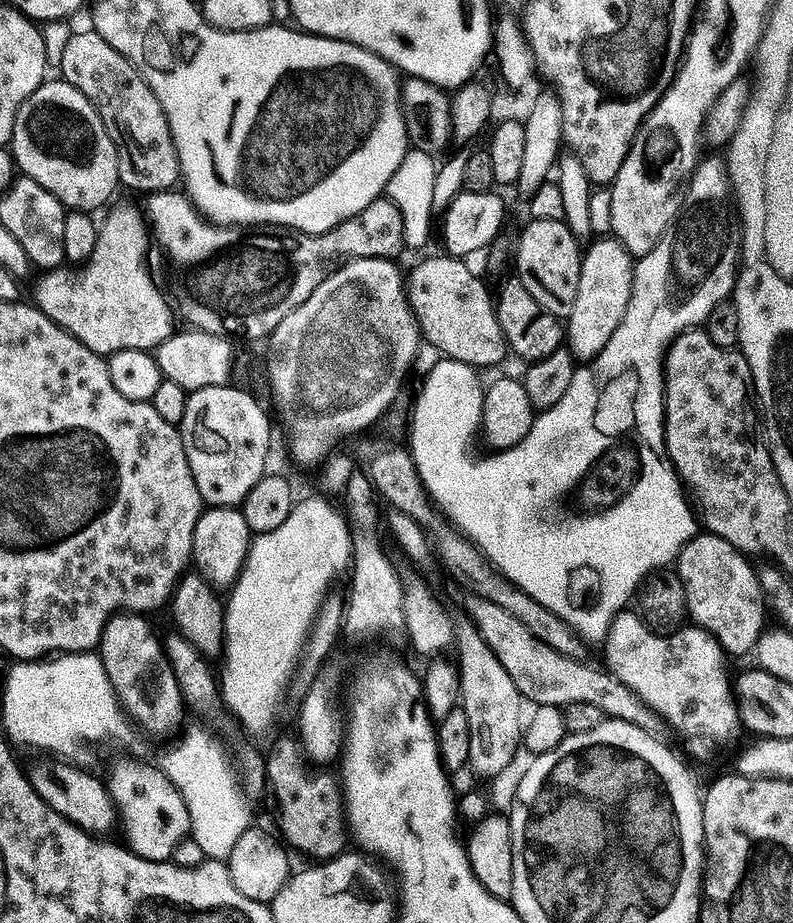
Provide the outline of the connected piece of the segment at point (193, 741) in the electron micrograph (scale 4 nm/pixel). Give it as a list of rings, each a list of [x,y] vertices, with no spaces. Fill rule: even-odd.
[[[187,732],[179,737],[180,745],[165,754],[162,770],[174,782],[190,810],[191,839],[196,840],[207,859],[228,862],[238,840],[253,827],[252,812],[248,809],[250,800],[227,750],[208,732]]]

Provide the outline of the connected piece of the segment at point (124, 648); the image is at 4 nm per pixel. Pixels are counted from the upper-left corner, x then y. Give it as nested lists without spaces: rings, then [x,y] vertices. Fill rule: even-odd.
[[[140,614],[113,616],[104,631],[98,655],[104,661],[108,677],[116,687],[116,696],[133,725],[140,727],[141,724],[152,736],[175,737],[185,727],[186,701],[165,652],[165,641],[156,637],[155,630],[144,620],[147,619]]]

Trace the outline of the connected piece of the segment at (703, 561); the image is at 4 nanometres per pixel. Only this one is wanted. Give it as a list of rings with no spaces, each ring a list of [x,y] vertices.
[[[711,534],[693,536],[692,541],[685,545],[674,564],[675,571],[686,590],[686,602],[691,623],[695,627],[709,632],[724,647],[725,653],[732,658],[735,656],[751,657],[755,653],[756,647],[760,645],[760,640],[766,631],[766,625],[764,625],[766,597],[764,588],[760,585],[757,569],[752,569],[752,564],[753,561],[734,546],[730,546],[730,542]]]

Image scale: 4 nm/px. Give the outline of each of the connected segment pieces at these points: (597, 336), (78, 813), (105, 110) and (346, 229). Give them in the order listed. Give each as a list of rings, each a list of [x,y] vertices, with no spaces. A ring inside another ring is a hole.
[[[600,238],[592,246],[589,252],[587,249],[583,253],[578,302],[574,302],[574,310],[566,320],[567,347],[580,362],[591,362],[598,354],[602,354],[602,350],[608,348],[610,338],[614,338],[614,330],[624,324],[636,277],[634,258],[621,246],[619,240]]]
[[[43,759],[32,770],[29,769],[28,777],[35,792],[52,810],[62,814],[72,824],[78,825],[84,832],[88,832],[98,838],[108,836],[119,823],[119,812],[108,792],[107,785],[92,776],[90,773],[80,770],[77,765],[67,761],[54,761]]]
[[[94,30],[77,31],[63,55],[59,71],[96,108],[118,150],[120,182],[132,192],[171,192],[182,180],[180,159],[162,102],[150,90],[144,76],[106,38]]]
[[[381,198],[366,206],[362,214],[341,224],[335,232],[328,232],[324,236],[302,235],[302,240],[304,248],[300,248],[300,268],[304,268],[304,272],[320,272],[320,268],[324,268],[324,272],[333,272],[334,266],[339,265],[345,258],[349,261],[396,260],[399,252],[404,252],[406,248],[403,215],[398,206],[387,198]]]

